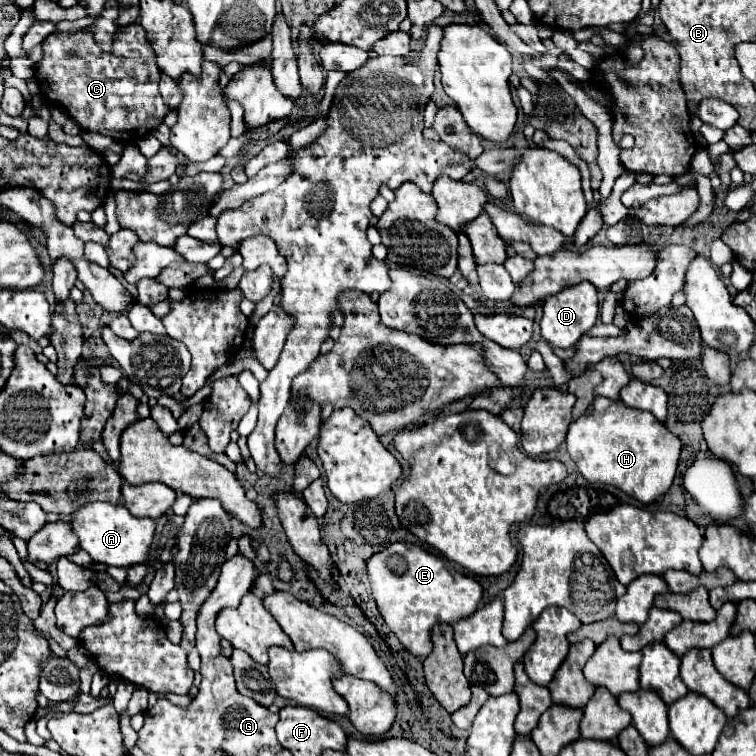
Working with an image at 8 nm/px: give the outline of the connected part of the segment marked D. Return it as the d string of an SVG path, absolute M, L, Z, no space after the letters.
M581 282L577 286L571 286L569 290L561 290L553 296L549 296L543 302L543 318L541 318L541 334L543 338L557 348L569 348L573 346L583 332L591 330L595 326L595 320L599 316L599 298L597 288L589 282Z

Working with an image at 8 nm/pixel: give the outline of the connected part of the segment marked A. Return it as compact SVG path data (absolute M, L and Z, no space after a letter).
M89 502L73 514L71 518L73 532L79 538L81 548L99 564L129 568L137 564L145 564L149 556L149 548L153 544L153 536L157 530L157 520L153 518L135 518L125 506L109 504L109 502Z

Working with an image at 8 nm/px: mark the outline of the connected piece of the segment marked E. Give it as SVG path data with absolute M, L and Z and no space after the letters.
M393 542L385 550L373 554L367 560L367 576L383 620L405 650L421 660L433 646L429 634L431 628L435 624L455 624L457 620L473 614L483 598L483 590L477 580L453 570L445 558L411 542Z

